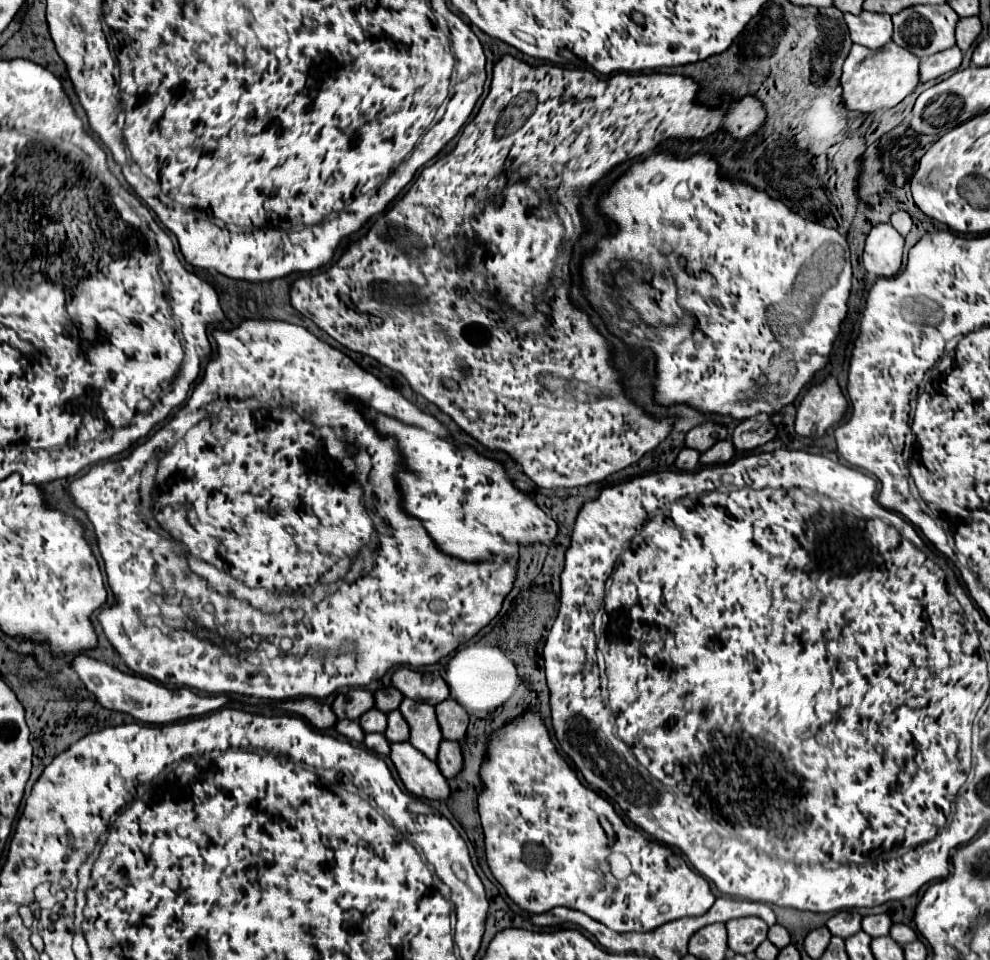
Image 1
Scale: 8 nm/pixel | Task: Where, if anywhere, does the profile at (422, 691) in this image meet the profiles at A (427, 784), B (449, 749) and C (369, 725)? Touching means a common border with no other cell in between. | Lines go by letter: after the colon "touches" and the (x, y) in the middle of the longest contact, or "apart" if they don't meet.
A: apart
B: apart
C: apart

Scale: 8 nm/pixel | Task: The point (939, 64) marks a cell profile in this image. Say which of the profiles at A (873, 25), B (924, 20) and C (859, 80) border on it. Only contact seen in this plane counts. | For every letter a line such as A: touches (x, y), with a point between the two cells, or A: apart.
A: apart
B: touches (937, 52)
C: touches (918, 71)

